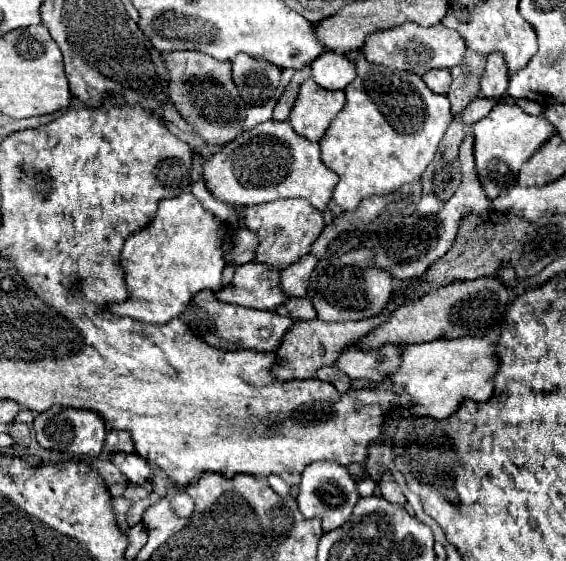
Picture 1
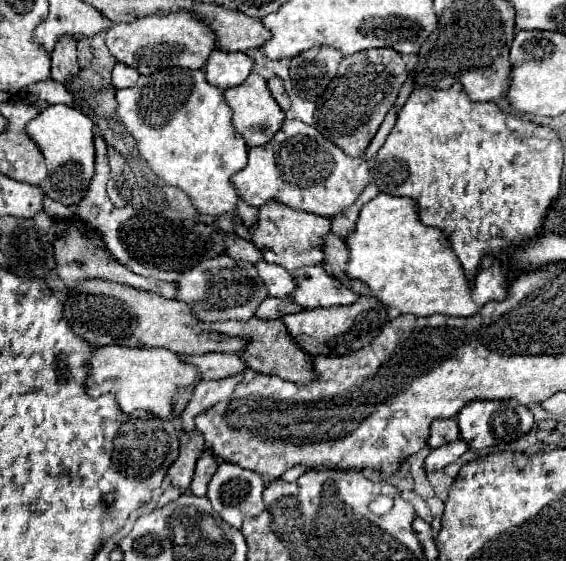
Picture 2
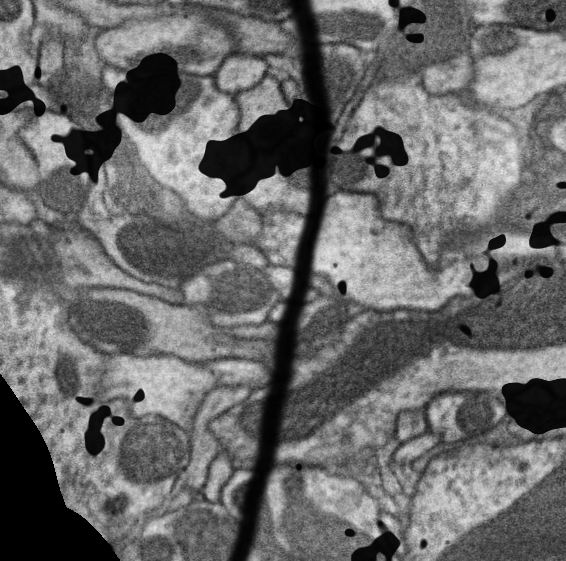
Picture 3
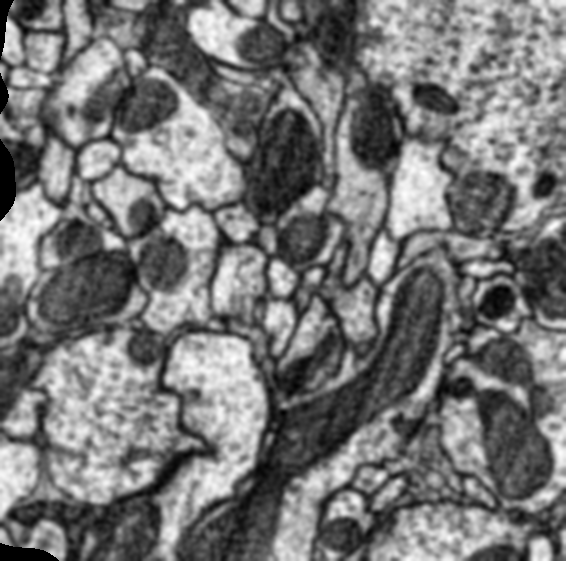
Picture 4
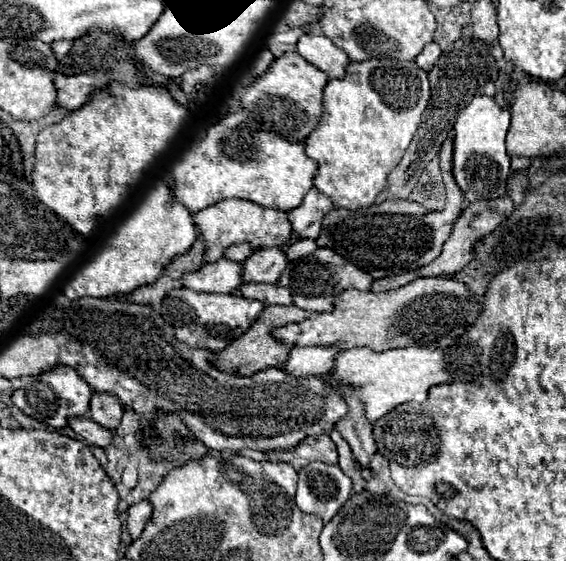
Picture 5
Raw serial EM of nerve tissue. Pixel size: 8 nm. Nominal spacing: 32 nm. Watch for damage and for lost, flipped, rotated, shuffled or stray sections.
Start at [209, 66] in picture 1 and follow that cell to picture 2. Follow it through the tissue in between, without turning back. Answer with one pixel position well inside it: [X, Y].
[352, 109]

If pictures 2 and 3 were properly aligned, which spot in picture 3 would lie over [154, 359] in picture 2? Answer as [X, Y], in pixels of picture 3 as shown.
[163, 365]

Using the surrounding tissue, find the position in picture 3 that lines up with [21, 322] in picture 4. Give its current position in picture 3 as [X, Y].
[364, 42]

